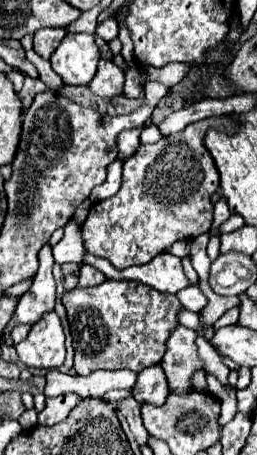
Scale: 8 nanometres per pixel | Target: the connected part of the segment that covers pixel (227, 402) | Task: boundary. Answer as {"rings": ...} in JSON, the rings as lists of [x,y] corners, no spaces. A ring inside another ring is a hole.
{"rings":[[[207,376],[207,384],[209,384],[209,392],[215,394],[221,400],[221,418],[219,418],[219,424],[225,426],[237,414],[237,408],[235,408],[235,404],[237,404],[237,394],[235,394],[237,386],[225,386],[217,378],[213,378],[213,376]]]}

